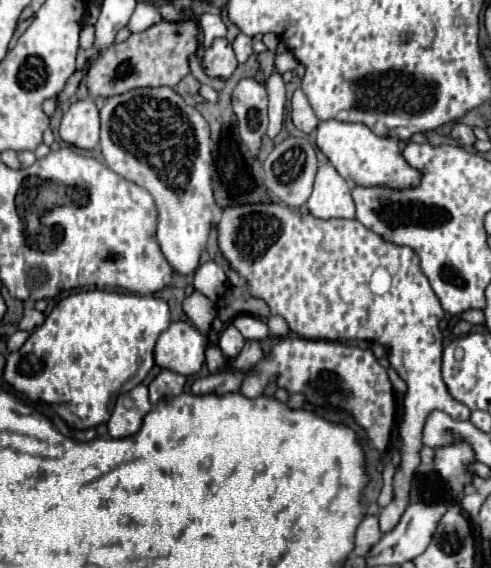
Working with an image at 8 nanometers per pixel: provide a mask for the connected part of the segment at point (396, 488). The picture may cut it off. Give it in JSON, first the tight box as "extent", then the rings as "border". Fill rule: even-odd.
{"extent":[217,202,471,532],"border":[[[281,202],[227,206],[221,210],[217,232],[221,256],[239,276],[245,278],[251,296],[261,298],[271,308],[271,316],[283,316],[287,320],[291,332],[313,340],[369,340],[389,348],[387,358],[391,368],[395,368],[395,372],[407,382],[407,392],[403,398],[403,422],[399,428],[399,438],[403,442],[399,448],[401,462],[393,476],[393,502],[379,514],[381,532],[393,530],[411,498],[415,470],[421,462],[419,450],[423,448],[421,438],[427,416],[433,410],[443,410],[455,420],[469,420],[471,416],[471,410],[465,404],[451,398],[441,378],[443,336],[439,330],[439,320],[443,318],[443,310],[429,286],[429,280],[425,274],[421,274],[417,254],[409,246],[397,246],[383,240],[355,218],[321,220],[311,214],[291,210]],[[377,266],[385,266],[393,276],[391,290],[383,296],[377,296],[369,290],[369,278]]]}

